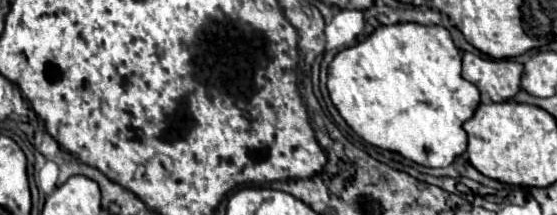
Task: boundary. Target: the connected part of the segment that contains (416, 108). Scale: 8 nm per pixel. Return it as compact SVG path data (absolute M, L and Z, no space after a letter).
M397 23L375 29L365 41L333 57L327 67L327 91L339 115L359 137L425 167L447 167L467 149L463 123L473 117L479 105L479 89L461 77L461 51L441 25Z

